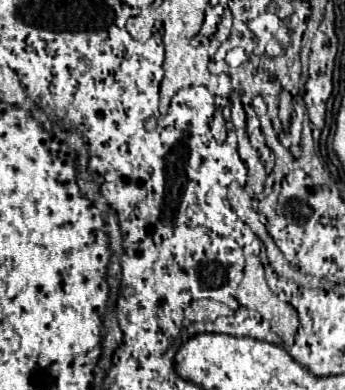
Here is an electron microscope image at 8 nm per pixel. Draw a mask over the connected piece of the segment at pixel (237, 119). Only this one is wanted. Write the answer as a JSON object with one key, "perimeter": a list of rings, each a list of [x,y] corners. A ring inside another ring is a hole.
{"perimeter":[[[238,98],[232,101],[230,119],[233,125],[245,125],[245,111]]]}

